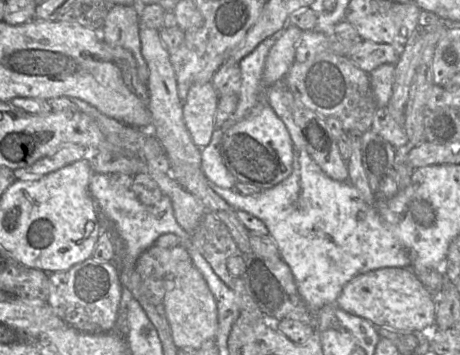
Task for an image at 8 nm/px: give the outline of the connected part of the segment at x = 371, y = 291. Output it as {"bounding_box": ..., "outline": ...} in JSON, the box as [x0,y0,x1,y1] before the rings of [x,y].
{"bounding_box":[336,267,436,332],"outline":[[[384,267],[356,276],[344,286],[336,305],[368,320],[375,327],[383,326],[406,332],[429,331],[436,319],[432,294],[413,270],[407,267]]]}

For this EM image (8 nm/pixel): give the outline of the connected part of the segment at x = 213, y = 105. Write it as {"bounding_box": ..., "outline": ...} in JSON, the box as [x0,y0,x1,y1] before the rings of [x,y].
{"bounding_box":[183,82,219,148],"outline":[[[211,82],[193,84],[183,101],[183,118],[192,141],[199,148],[207,146],[215,131],[219,95]]]}

